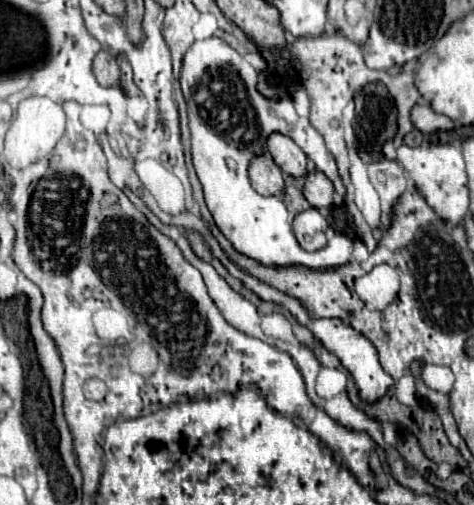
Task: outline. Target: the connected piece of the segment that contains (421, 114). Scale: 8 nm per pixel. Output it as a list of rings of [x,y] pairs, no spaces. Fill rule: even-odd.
[[[415,105],[411,111],[411,121],[415,125],[415,129],[419,129],[421,133],[429,135],[435,131],[449,131],[453,129],[453,121],[445,115],[435,113],[429,105]]]

